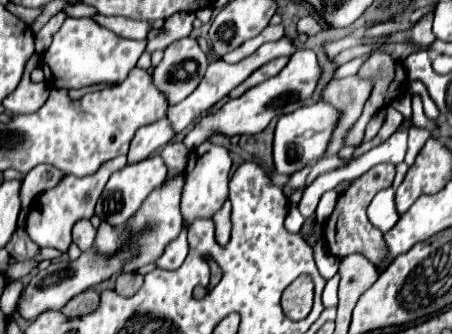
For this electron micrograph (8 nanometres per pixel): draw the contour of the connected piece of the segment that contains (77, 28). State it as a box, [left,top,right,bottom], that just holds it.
[40,18,146,88]

